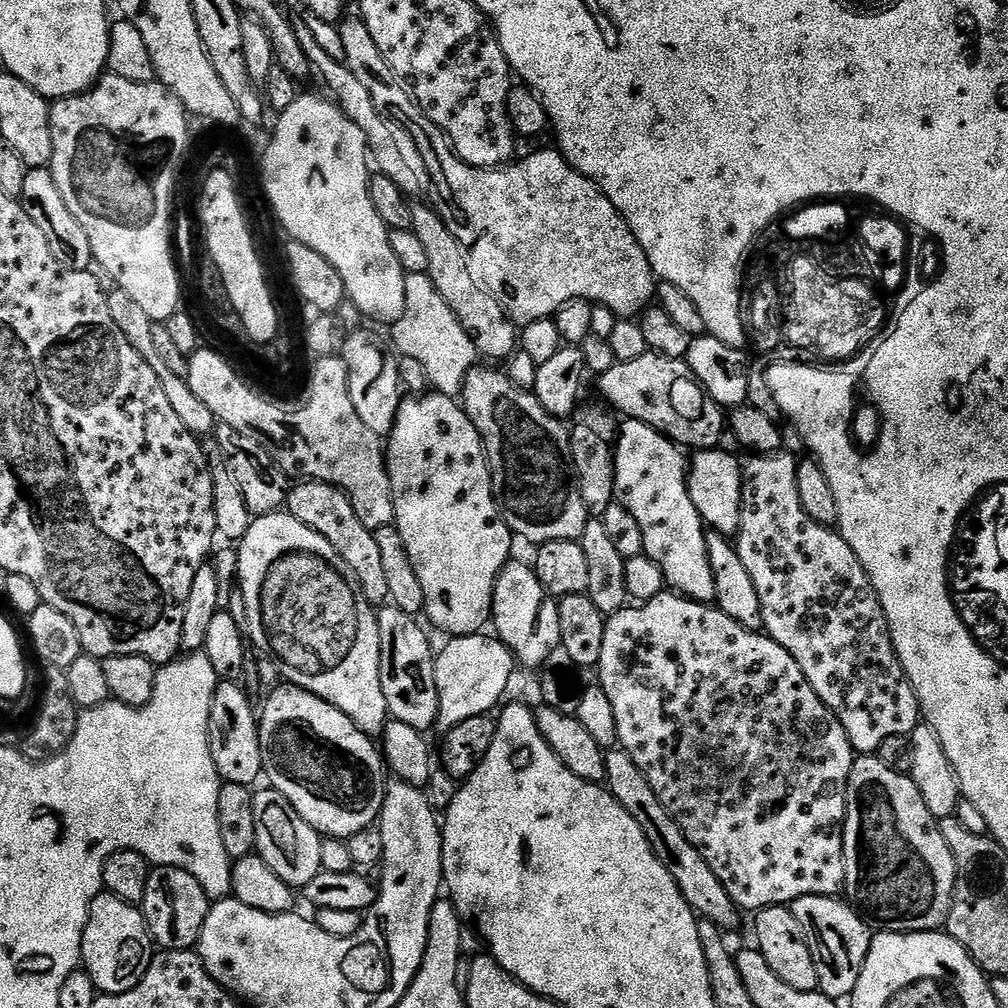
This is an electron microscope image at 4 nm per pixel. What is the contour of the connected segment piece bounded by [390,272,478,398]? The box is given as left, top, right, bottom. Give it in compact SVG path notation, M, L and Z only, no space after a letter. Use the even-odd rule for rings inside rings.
M407 273L406 302L402 318L391 325L391 343L403 358L414 358L422 370L426 370L429 385L444 396L459 397L464 391L464 383L478 364L478 353L470 334L462 330L462 322L454 318L454 310L446 306L446 298L438 294L428 273Z

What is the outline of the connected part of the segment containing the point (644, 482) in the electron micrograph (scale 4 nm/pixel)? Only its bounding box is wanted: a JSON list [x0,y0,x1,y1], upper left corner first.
[614,419,716,604]

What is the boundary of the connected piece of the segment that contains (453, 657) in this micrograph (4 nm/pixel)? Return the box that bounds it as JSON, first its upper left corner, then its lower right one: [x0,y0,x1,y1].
[434,635,518,733]

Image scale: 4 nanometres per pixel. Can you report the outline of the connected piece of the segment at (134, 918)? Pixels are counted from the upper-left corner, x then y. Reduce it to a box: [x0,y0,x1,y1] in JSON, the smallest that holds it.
[80,896,154,996]

